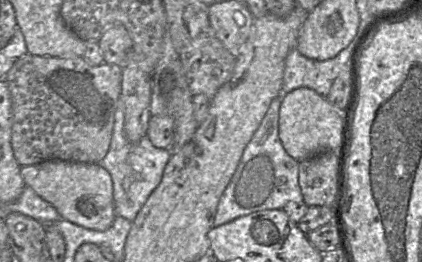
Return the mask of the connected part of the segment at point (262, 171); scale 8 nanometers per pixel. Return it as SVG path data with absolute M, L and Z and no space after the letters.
M281 93L272 100L259 127L246 145L238 166L219 200L213 226L257 211L283 209L290 201L303 201L298 180L299 162L288 155L279 139L279 108L283 95L284 93Z

